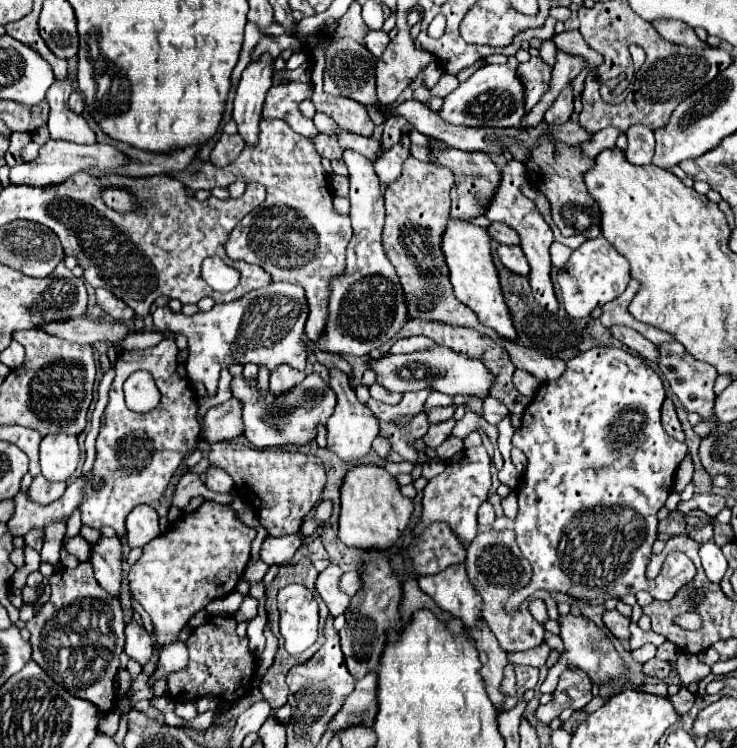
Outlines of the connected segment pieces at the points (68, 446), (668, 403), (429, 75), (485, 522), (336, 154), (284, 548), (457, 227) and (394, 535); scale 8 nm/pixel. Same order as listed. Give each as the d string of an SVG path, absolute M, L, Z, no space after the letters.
M57 434L57 436L45 436L41 440L41 472L47 480L59 482L69 480L73 472L79 466L79 444L75 436Z
M667 398L663 402L663 410L661 410L661 422L663 422L663 428L669 436L673 436L675 440L685 440L685 432L681 428L681 422L677 418L677 412L675 412L675 406L673 406L673 400Z
M433 60L425 70L423 70L423 80L425 80L425 86L427 88L433 88L437 84L437 80L441 78L441 64L437 60Z
M489 502L481 504L481 508L479 508L479 526L491 526L493 522L495 522L493 506Z
M319 132L315 138L311 138L311 142L323 158L329 158L329 160L341 160L343 158L345 150L339 146L339 140L335 134Z
M291 534L291 536L281 536L281 538L273 538L267 536L261 544L261 560L271 564L283 564L289 562L293 558L293 554L297 552L297 548L301 546L299 534Z
M449 218L447 228L443 232L443 240L441 240L441 250L449 268L449 280L451 280L453 294L457 296L457 300L463 302L467 308L471 308L473 312L477 312L481 324L493 328L503 338L515 340L517 334L515 334L511 314L501 294L497 270L491 260L491 238L487 230L473 226L469 222L463 222L463 220Z
M359 464L347 470L341 494L341 512L339 512L339 540L353 548L391 548L401 536L409 518L413 514L413 502L399 492L397 480L377 464Z

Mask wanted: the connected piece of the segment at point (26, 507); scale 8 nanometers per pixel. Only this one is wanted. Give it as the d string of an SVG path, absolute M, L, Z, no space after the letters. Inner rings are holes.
M167 336L157 346L145 350L131 350L119 354L115 362L115 380L109 390L109 402L101 418L101 428L97 436L97 456L93 470L85 476L73 480L65 494L49 506L33 504L25 492L19 492L15 500L15 512L9 518L7 526L13 536L23 536L29 530L45 530L49 522L67 520L73 516L75 508L81 510L81 522L89 528L111 526L117 532L117 538L125 536L125 518L139 504L157 502L185 458L187 450L197 446L199 424L195 420L197 414L197 398L193 386L177 376L177 355L179 348L175 338ZM135 370L146 370L154 378L157 388L161 390L161 402L155 410L147 414L137 414L125 406L123 400L123 382ZM97 484L103 484L95 490Z

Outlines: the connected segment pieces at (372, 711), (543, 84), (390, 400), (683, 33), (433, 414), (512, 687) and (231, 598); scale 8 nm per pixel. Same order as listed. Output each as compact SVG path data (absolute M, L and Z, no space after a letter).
M375 672L369 676L357 680L353 694L345 700L341 710L335 714L331 720L331 728L335 732L351 726L351 724L367 724L371 726L377 714L377 698L375 698L375 688L377 688L377 678Z
M541 56L517 66L517 76L521 76L521 82L525 84L525 110L533 108L533 104L537 104L537 100L541 100L541 96L549 90L551 72L553 66L543 62Z
M375 384L375 388L379 388L379 390L375 390L375 398L377 400L387 402L387 404L399 404L399 400L401 400L399 392L383 392L383 388L379 384Z
M667 20L667 22L653 22L653 26L657 28L657 32L661 32L661 36L673 44L681 44L687 48L709 48L707 42L699 40L697 34L693 32L693 28L689 28L687 24L681 24L677 20Z
M441 406L441 408L433 408L427 412L427 418L431 424L437 424L437 422L443 422L443 420L449 420L451 416L455 414L455 406Z
M507 664L505 668L505 678L503 678L503 684L501 684L501 692L507 694L507 696L515 696L517 692L517 682L515 682L515 664Z
M235 591L210 602L206 611L211 616L233 616L238 611L244 599L244 595Z

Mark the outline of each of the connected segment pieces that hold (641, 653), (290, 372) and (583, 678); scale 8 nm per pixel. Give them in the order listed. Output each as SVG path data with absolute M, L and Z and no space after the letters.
M645 644L645 646L641 646L639 650L633 650L631 654L633 654L633 658L637 658L639 662L647 662L647 660L651 660L651 658L655 658L655 652L657 652L657 648L653 646L653 644Z
M287 364L277 366L271 372L271 392L273 392L273 396L281 396L281 392L289 392L289 388L299 384L303 378L305 378L305 372L289 368Z
M577 668L565 670L565 672L561 672L557 690L553 692L553 700L549 704L545 704L545 706L539 706L535 716L541 722L549 724L553 718L557 718L561 714L563 708L579 710L591 698L593 698L593 694L591 694L591 682L589 682L587 674L577 670Z

